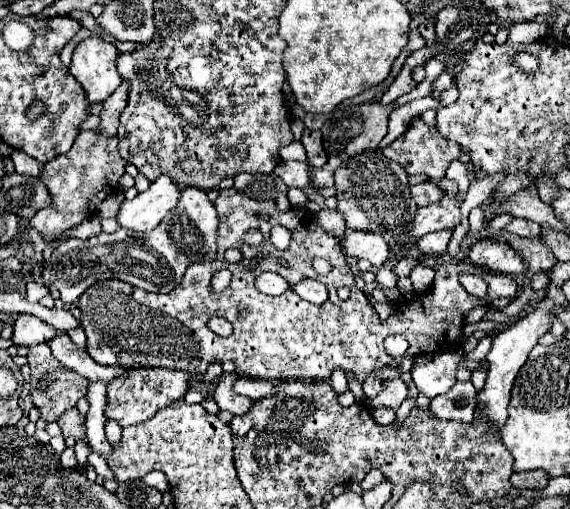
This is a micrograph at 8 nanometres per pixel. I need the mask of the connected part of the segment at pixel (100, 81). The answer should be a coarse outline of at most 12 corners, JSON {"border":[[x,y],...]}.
{"border":[[101,37],[75,47],[69,69],[91,105],[121,85],[119,51]]}

